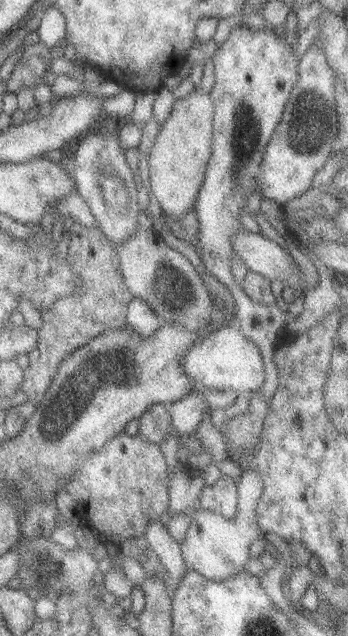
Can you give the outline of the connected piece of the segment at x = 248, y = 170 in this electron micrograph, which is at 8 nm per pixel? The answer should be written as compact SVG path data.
M245 26L232 29L225 42L210 56L215 80L213 87L207 91L214 110L212 139L203 183L192 206L198 222L198 248L195 252L208 270L208 275L215 277L230 292L234 322L240 333L256 346L264 363L273 359L273 343L277 334L293 317L276 304L265 306L245 296L240 284L233 281L231 275L229 243L235 232L241 229L239 213L248 212L245 201L252 192L253 178L266 142L280 121L297 80L298 57L271 28L248 30Z

